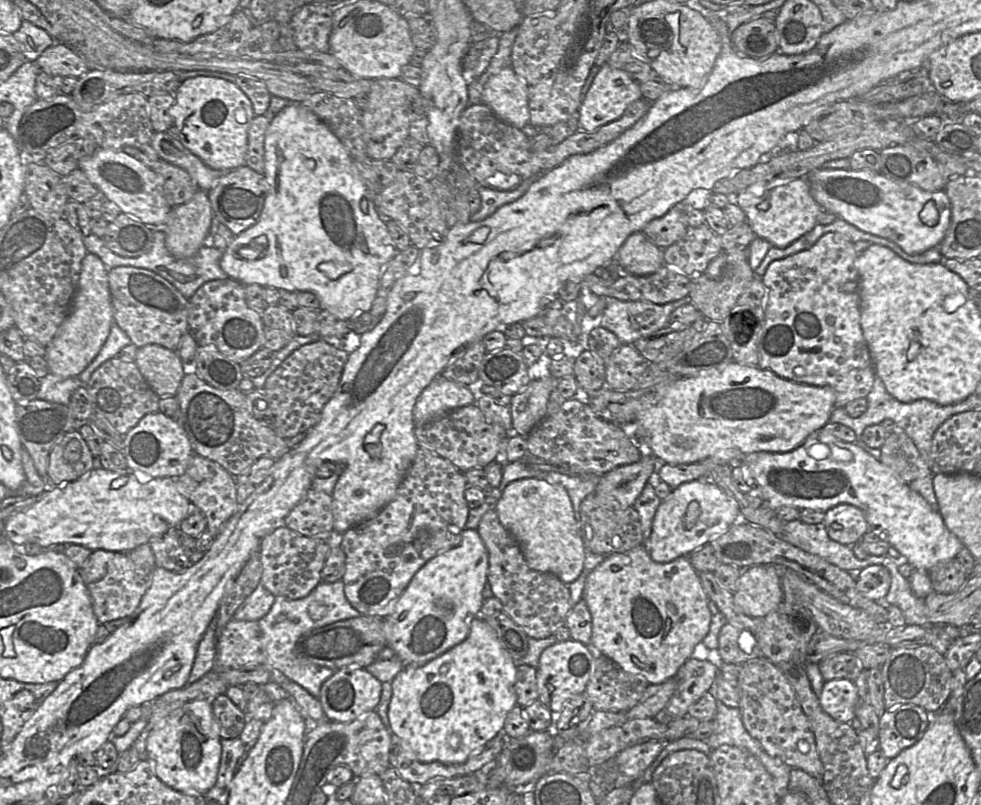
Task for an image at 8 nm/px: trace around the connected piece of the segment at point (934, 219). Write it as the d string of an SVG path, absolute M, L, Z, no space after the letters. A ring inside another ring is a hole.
M820 167L806 178L813 198L822 209L833 212L864 232L894 242L907 254L916 255L939 246L949 228L951 204L944 190L924 191L872 170Z

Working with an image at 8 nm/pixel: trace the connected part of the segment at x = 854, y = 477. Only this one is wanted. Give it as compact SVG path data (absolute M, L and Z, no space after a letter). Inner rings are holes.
M820 429L814 432L804 441L804 443L802 443L800 446L790 452L754 452L748 454L743 459L741 464L747 468L748 473L750 473L751 477L754 480L755 486L760 488L763 494L764 504L772 510L777 511L781 507L788 506L797 508L799 510L806 509L826 512L829 509L837 506L838 504L851 504L860 508L865 515L867 523L869 524L870 531L877 532L880 535L885 535L885 540L890 544L890 546L897 550L906 559L906 562L909 563L916 570L924 570L928 572L938 563L955 558L958 553L964 548L962 542L946 527L939 511L934 510L919 493L910 488L908 483L900 480L891 469L882 464L879 460L875 459L869 453L867 453L857 444L857 442L848 443L840 440L839 438L831 435L825 429Z

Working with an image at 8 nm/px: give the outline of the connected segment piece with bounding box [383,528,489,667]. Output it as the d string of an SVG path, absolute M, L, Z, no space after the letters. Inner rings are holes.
M465 528L460 544L435 555L415 573L383 623L387 646L395 651L403 667L423 665L466 639L470 621L480 614L484 601L482 591L487 581L488 565L488 551L478 531Z

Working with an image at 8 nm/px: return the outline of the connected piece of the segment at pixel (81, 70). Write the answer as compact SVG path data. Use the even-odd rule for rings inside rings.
M54 43L34 62L38 69L49 76L80 78L89 71L88 66L71 48Z

